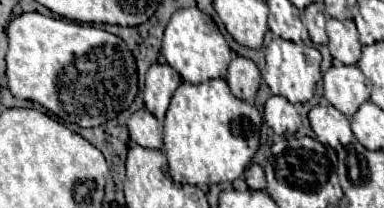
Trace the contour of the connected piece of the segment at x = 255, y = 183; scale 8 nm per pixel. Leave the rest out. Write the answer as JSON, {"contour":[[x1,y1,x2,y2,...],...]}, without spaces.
{"contour":[[251,165,247,171,245,171,245,179,247,179,247,185,249,189,265,189,265,171,261,165]]}

